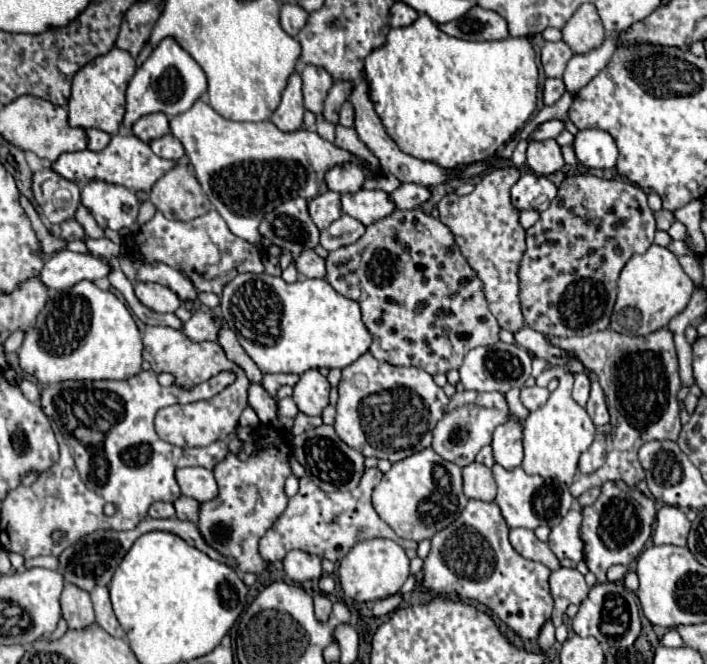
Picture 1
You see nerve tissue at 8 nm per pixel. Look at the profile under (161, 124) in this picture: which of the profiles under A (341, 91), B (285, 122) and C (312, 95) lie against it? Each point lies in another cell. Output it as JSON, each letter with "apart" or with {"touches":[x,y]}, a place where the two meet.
{"A":"apart","B":"apart","C":"apart"}

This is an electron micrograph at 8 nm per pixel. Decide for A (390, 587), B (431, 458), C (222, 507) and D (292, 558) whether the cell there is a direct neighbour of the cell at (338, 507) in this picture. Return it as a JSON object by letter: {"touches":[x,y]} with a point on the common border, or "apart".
{"A":{"touches":[374,538]},"B":{"touches":[383,520]},"C":{"touches":[266,533]},"D":{"touches":[302,550]}}

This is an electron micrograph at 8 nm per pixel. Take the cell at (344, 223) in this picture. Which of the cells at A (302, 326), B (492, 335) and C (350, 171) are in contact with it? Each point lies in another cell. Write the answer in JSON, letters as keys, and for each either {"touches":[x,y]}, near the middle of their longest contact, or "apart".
{"A":"apart","B":{"touches":[349,244]},"C":"apart"}

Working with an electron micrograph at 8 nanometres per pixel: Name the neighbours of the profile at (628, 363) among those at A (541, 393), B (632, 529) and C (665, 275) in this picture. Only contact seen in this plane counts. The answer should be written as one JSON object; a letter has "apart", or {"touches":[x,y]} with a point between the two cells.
{"A":"apart","B":{"touches":[619,480]},"C":{"touches":[635,335]}}

